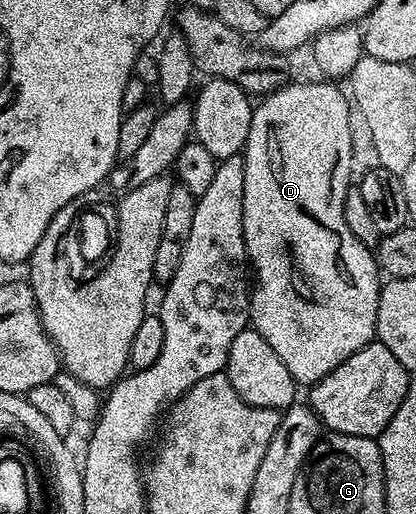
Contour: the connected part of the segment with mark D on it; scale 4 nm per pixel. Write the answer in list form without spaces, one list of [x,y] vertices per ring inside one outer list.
[[[319,81],[323,83],[294,83],[288,82],[273,94],[260,98],[254,104],[249,125],[249,137],[247,145],[241,154],[245,165],[245,197],[243,198],[243,236],[245,237],[245,249],[247,250],[247,262],[253,272],[253,286],[250,288],[251,317],[250,326],[265,341],[269,341],[273,353],[281,357],[285,369],[295,379],[296,384],[310,385],[321,381],[341,361],[353,357],[367,343],[376,338],[375,326],[377,325],[378,299],[381,288],[381,272],[376,256],[372,248],[361,245],[353,233],[349,233],[349,225],[345,225],[345,213],[343,202],[347,196],[347,188],[352,186],[353,172],[351,154],[353,153],[353,141],[351,132],[353,128],[353,107],[348,96],[338,91],[336,84],[331,81]]]

